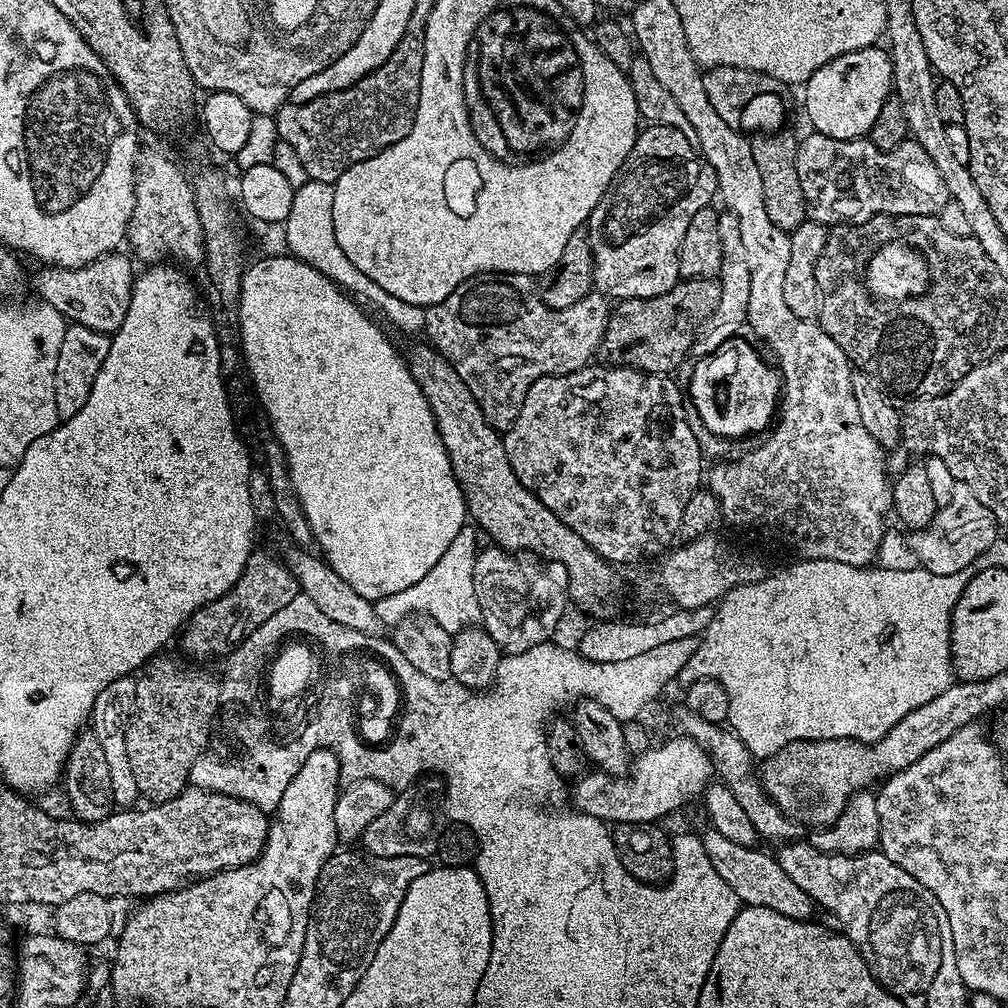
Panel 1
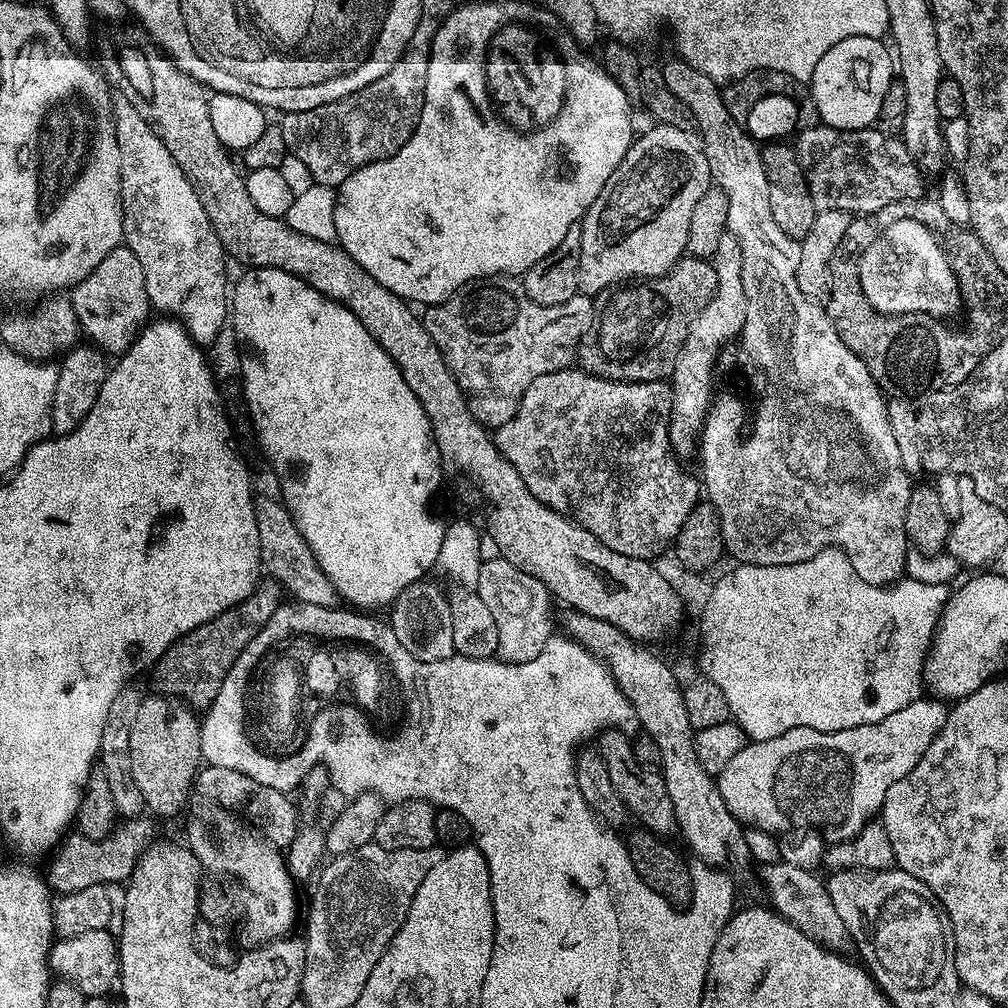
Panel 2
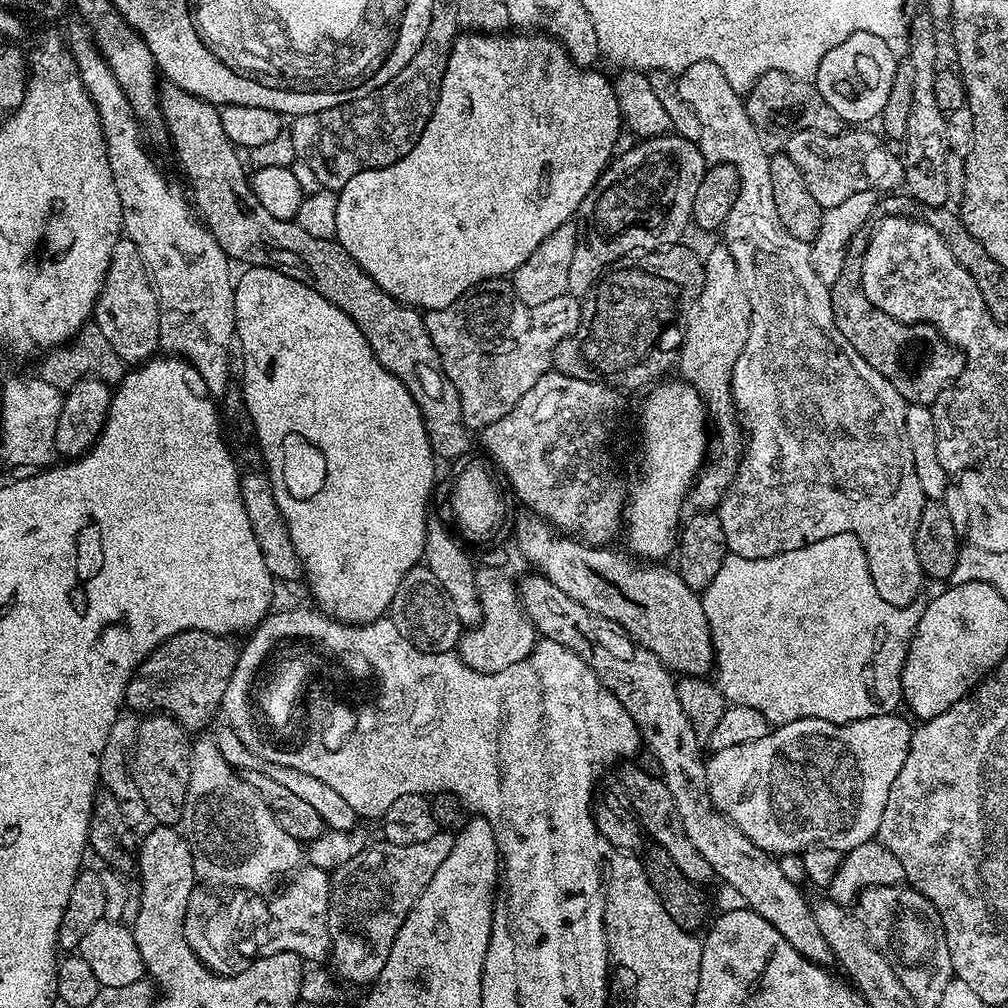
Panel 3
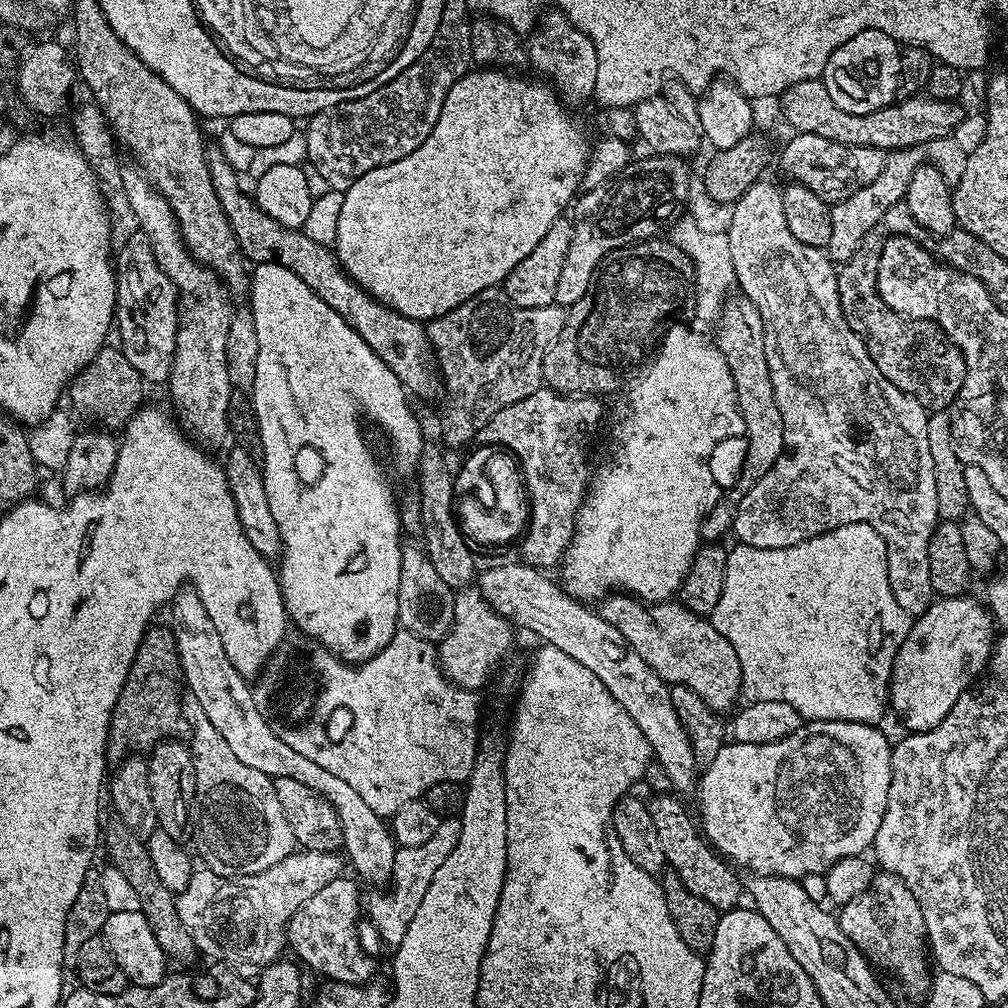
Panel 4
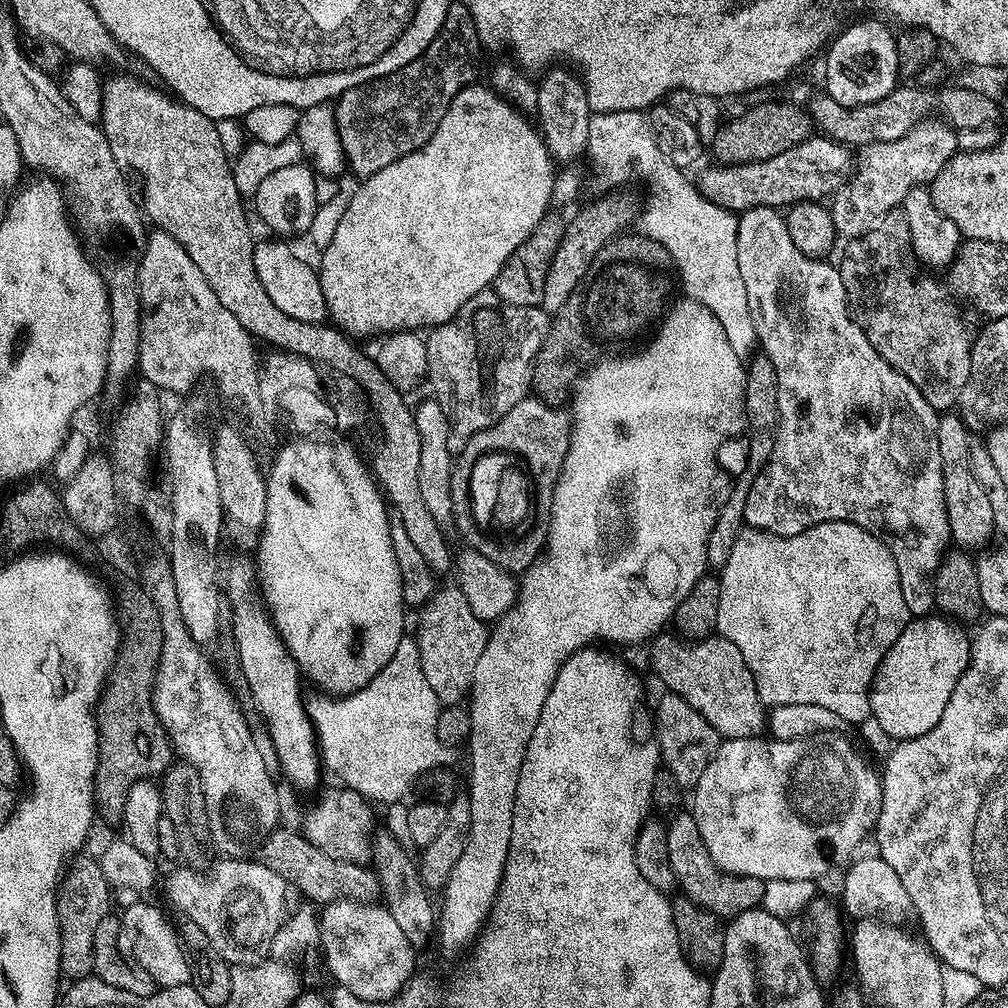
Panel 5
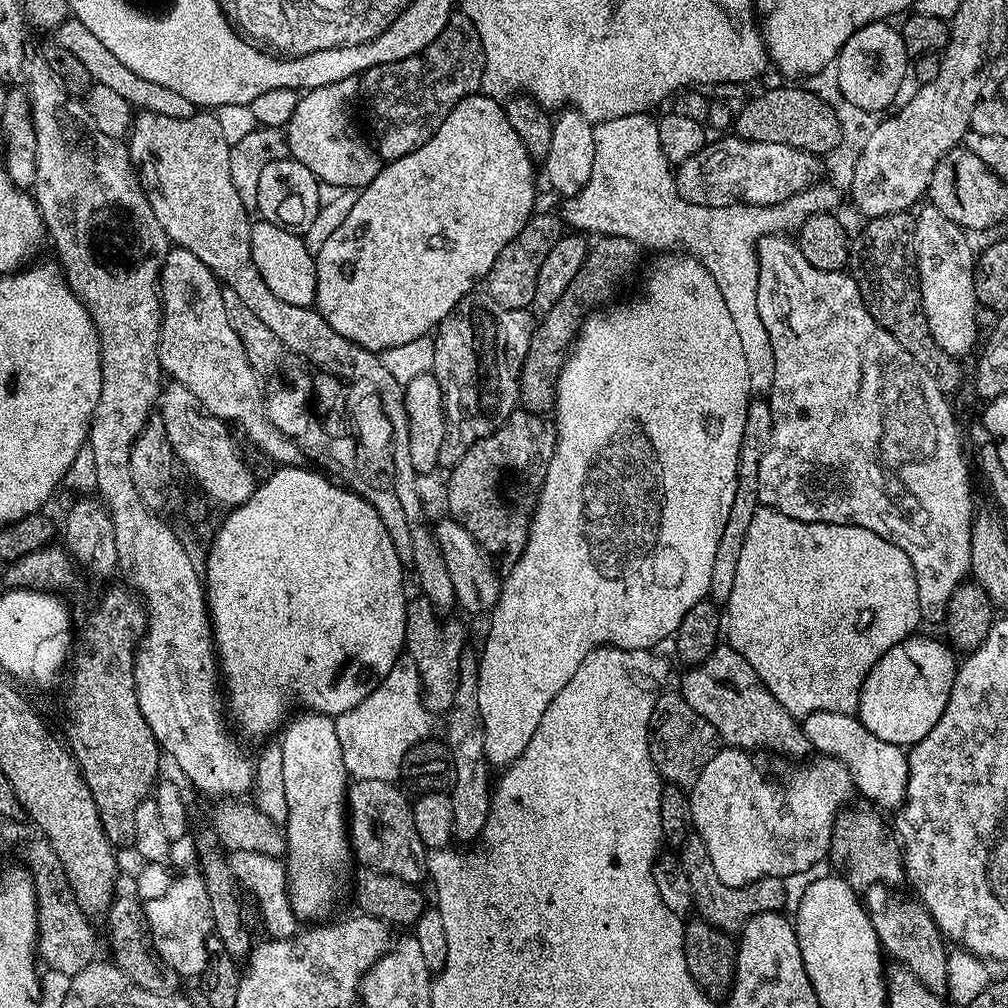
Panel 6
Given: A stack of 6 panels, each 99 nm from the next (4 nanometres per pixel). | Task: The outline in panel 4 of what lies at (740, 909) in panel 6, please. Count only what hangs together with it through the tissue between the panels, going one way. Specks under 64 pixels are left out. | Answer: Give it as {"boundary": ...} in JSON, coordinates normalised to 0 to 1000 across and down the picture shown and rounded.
{"boundary":[[[651,788],[646,792],[642,800],[645,812],[649,812],[649,823],[653,826],[660,858],[677,871],[677,879],[681,879],[685,887],[692,887],[692,891],[704,895],[704,899],[715,903],[731,900],[735,896],[734,885],[736,889],[736,873],[730,870],[731,862],[698,832],[688,807],[686,810],[675,795],[678,793],[671,788]]]}

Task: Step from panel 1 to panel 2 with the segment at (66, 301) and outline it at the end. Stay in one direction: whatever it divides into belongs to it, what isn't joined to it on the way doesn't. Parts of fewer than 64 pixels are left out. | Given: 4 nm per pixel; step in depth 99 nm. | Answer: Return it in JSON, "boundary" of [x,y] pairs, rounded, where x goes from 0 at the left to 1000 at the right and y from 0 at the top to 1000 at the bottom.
{"boundary":[[[125,244],[109,248],[85,276],[73,283],[69,290],[71,307],[77,315],[82,332],[104,350],[122,351],[139,332],[148,316],[149,303],[145,292],[145,276],[137,256]]]}

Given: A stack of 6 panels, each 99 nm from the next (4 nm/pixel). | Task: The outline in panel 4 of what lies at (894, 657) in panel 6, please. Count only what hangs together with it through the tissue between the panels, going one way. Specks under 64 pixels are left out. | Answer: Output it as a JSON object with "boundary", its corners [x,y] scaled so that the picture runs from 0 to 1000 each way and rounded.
{"boundary":[[[957,589],[926,594],[921,604],[906,614],[903,629],[899,629],[887,653],[881,692],[884,705],[887,704],[893,709],[893,714],[901,721],[902,727],[918,726],[931,720],[931,716],[935,716],[935,712],[942,708],[946,696],[950,696],[955,687],[979,664],[980,655],[984,652],[986,616],[981,604],[973,596],[972,600],[962,592],[963,590]]]}

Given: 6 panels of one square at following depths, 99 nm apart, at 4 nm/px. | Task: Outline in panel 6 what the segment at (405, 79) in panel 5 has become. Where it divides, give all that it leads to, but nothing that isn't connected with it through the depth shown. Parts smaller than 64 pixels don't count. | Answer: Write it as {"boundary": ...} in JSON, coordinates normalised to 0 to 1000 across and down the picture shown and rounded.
{"boundary":[[[455,10],[449,11],[438,34],[435,34],[435,38],[415,54],[361,70],[359,99],[365,102],[368,138],[378,160],[394,159],[419,146],[433,132],[435,125],[438,125],[450,105],[463,95],[473,94],[479,82],[478,38],[468,19]]]}

